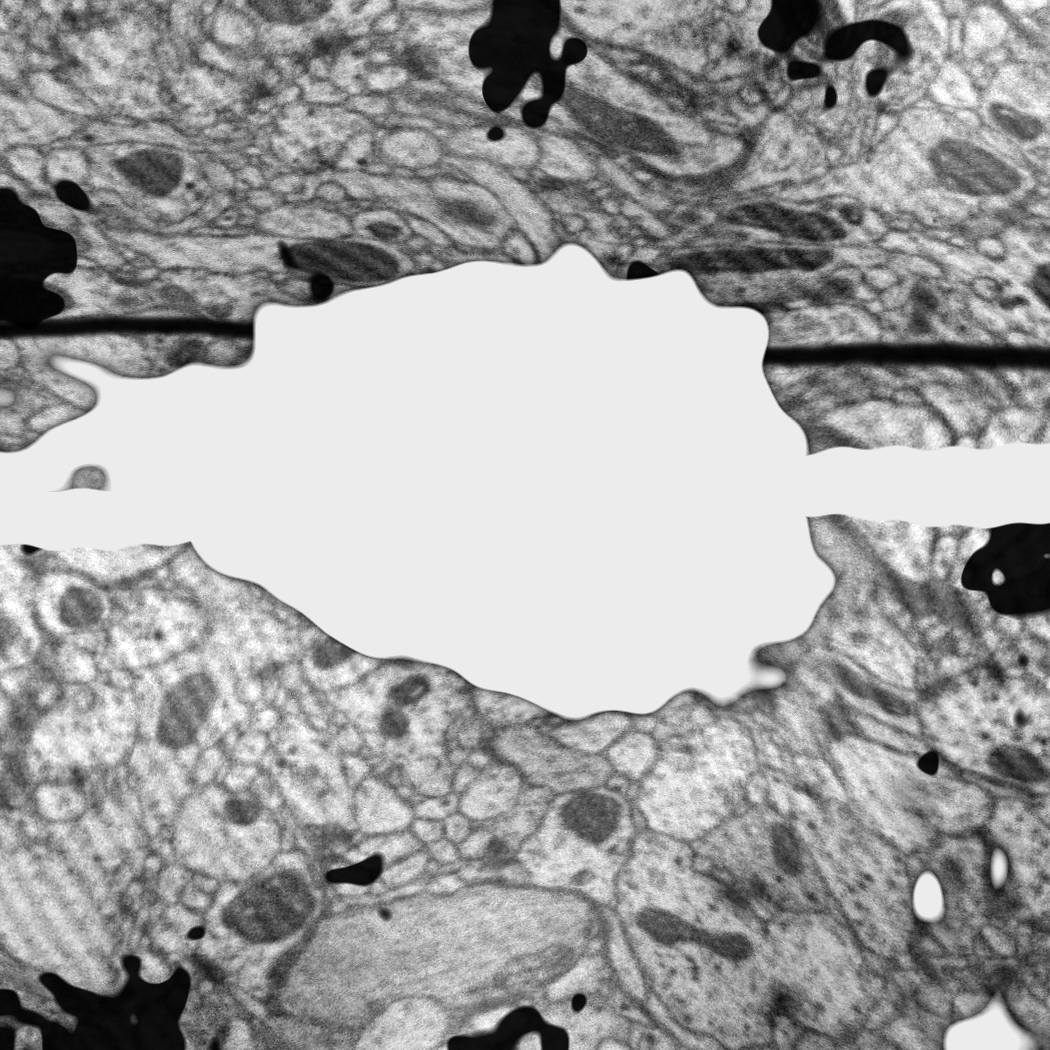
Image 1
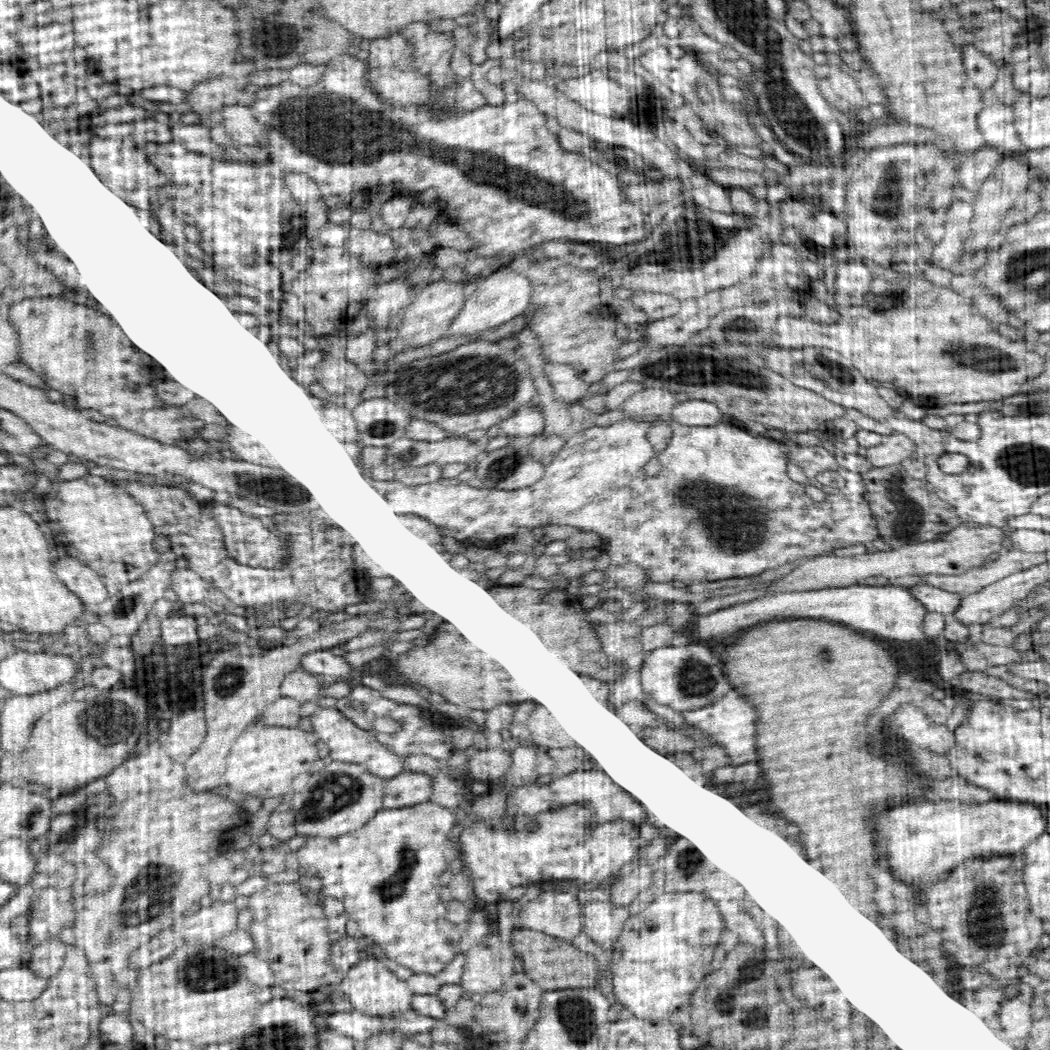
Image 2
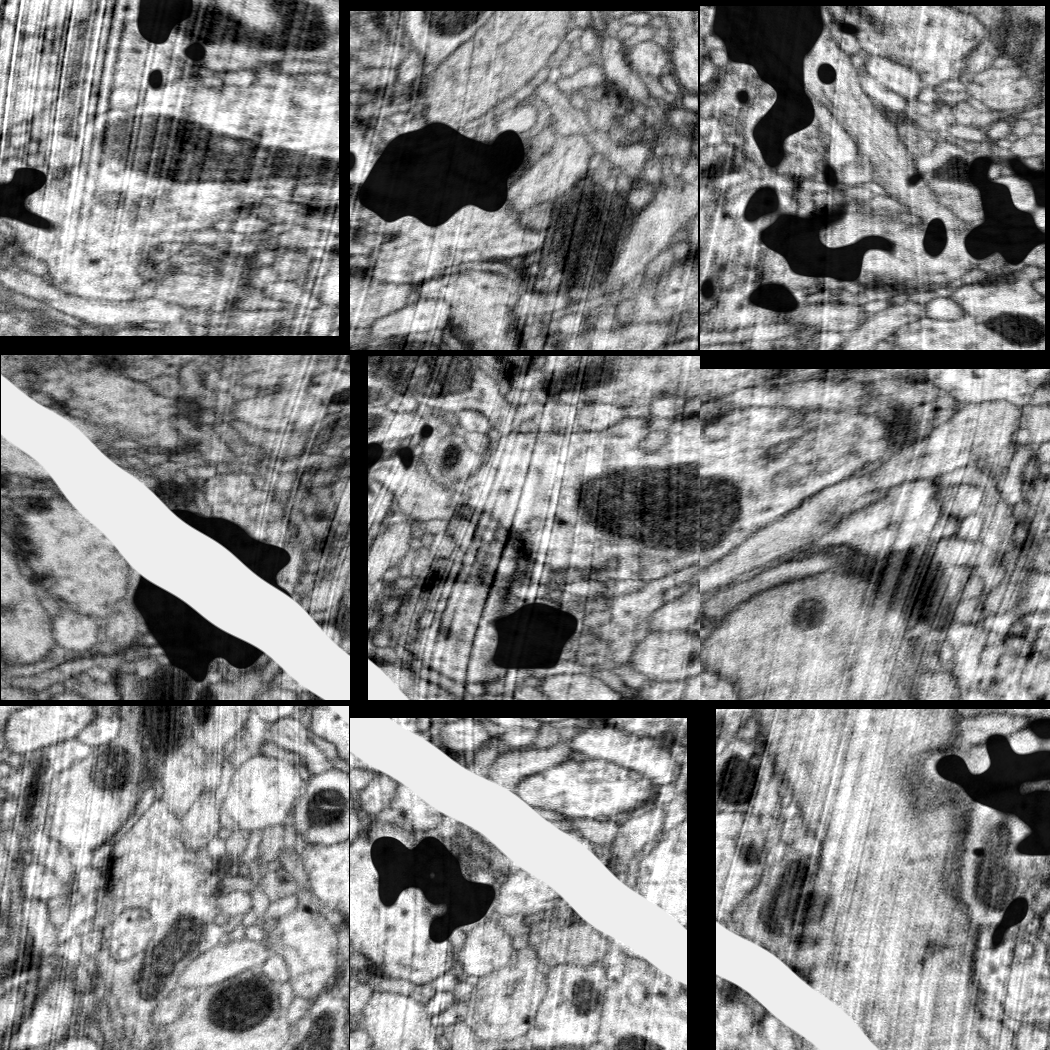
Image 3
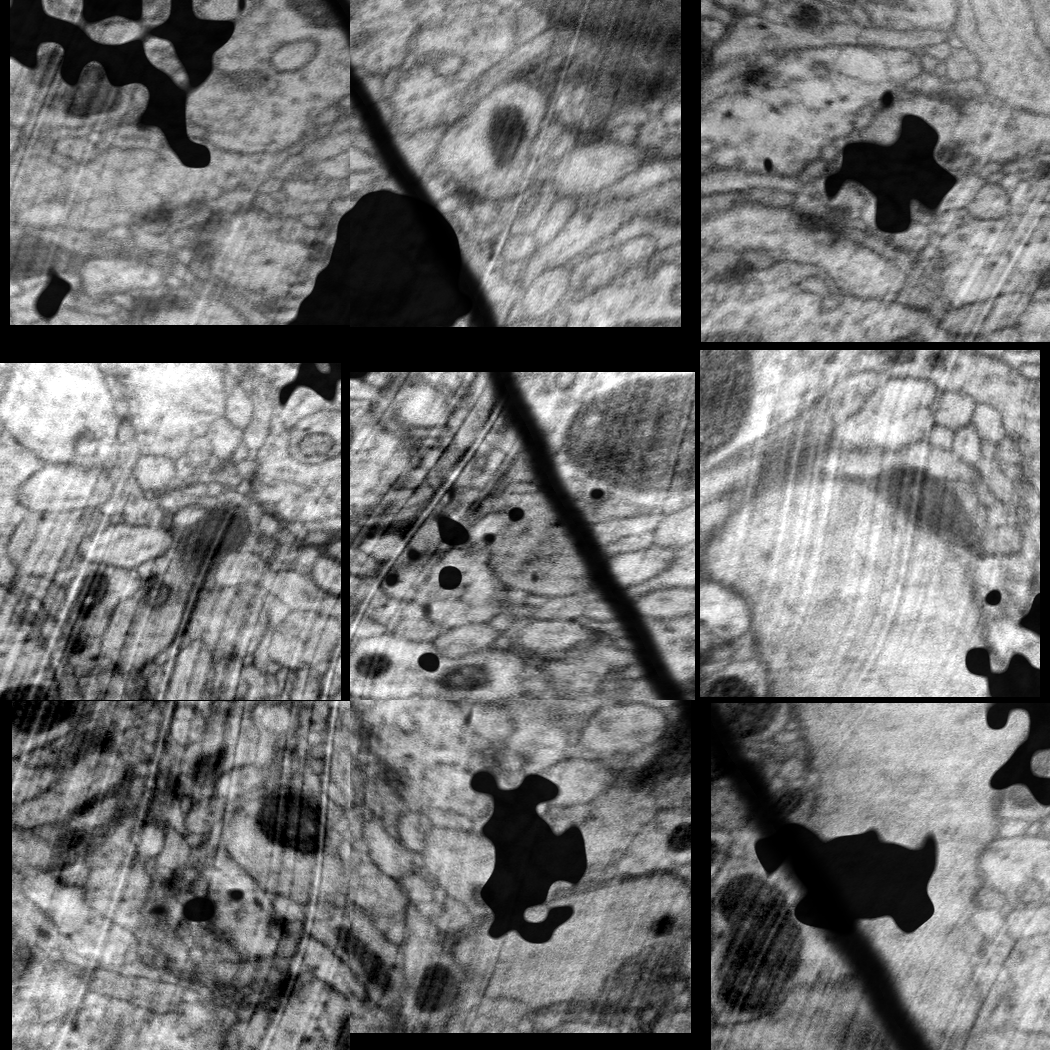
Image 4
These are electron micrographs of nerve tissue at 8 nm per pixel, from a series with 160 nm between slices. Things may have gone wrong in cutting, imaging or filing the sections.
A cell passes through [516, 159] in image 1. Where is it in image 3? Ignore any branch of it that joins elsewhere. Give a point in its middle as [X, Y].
[428, 317]

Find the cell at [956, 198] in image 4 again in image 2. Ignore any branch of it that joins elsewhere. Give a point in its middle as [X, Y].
[896, 450]

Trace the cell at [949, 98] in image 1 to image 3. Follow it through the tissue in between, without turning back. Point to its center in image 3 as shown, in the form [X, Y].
[840, 145]

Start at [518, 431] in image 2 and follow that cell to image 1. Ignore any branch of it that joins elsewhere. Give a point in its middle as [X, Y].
[519, 250]

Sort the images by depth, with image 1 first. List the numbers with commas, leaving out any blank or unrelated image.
1, 2, 3, 4

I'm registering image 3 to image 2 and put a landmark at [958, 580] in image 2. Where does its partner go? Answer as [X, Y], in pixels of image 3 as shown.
[972, 474]

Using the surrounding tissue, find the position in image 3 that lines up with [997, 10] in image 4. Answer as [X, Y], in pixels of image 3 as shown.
[886, 158]

